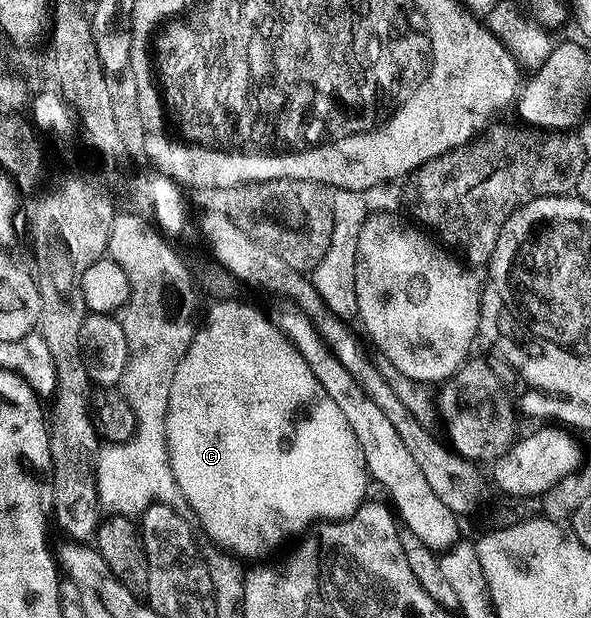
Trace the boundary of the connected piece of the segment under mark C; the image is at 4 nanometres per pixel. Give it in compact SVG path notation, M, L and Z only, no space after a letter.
M236 298L212 303L203 328L194 329L181 362L177 362L177 374L173 374L173 386L169 386L167 457L173 470L173 478L185 498L190 515L199 519L199 524L207 535L206 539L240 561L259 562L262 561L259 560L262 556L277 551L290 536L302 537L308 529L320 522L338 522L352 516L368 499L369 477L363 448L357 442L357 434L353 434L353 426L349 426L345 414L341 414L341 406L337 406L337 402L329 398L325 386L317 382L313 370L309 370L309 362L301 358L301 354L291 345L278 323L270 320L270 324L253 305L242 304L241 301L242 299Z

